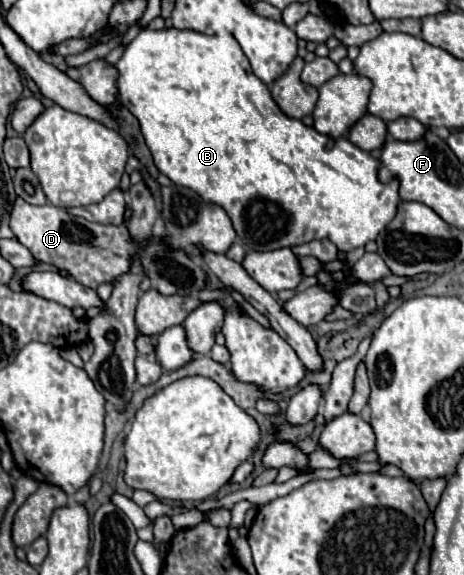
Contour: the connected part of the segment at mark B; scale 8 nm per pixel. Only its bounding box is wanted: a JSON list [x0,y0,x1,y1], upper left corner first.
[115,28,399,252]

